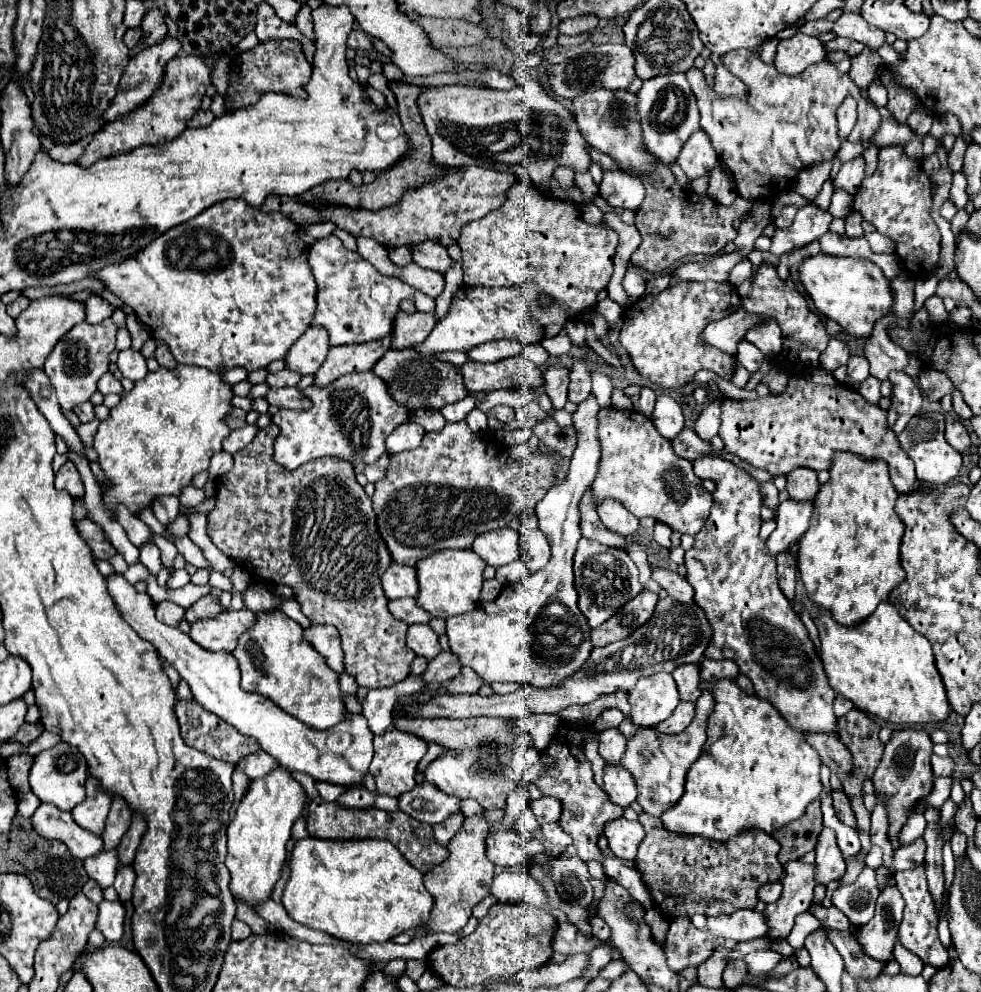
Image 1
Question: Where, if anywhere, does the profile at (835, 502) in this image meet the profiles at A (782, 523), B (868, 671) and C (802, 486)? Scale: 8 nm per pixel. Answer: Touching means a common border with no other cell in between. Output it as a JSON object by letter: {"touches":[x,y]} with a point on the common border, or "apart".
{"A":{"touches":[809,522]},"B":{"touches":[856,622]},"C":{"touches":[817,493]}}

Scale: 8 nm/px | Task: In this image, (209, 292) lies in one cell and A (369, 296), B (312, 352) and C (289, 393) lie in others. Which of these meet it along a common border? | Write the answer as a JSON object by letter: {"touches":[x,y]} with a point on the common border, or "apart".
{"A":{"touches":[315,282]},"B":{"touches":[295,341]},"C":"apart"}

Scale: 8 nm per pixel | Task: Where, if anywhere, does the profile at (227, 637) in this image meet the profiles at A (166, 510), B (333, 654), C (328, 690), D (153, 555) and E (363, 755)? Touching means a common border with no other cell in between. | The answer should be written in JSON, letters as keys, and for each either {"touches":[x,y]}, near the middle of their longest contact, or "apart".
{"A":"apart","B":"apart","C":{"touches":[243,631]},"D":"apart","E":{"touches":[204,648]}}

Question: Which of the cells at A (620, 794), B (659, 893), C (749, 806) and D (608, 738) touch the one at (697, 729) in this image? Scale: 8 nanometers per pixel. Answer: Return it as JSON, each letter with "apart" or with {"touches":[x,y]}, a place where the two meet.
{"A":{"touches":[632,777]},"B":{"touches":[650,814]},"C":{"touches":[701,751]},"D":{"touches":[624,751]}}

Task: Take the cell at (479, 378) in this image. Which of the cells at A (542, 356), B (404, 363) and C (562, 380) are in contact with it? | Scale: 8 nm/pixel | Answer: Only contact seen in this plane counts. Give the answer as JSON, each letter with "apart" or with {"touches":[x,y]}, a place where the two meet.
{"A":{"touches":[530,361]},"B":{"touches":[463,380]},"C":{"touches":[543,380]}}

